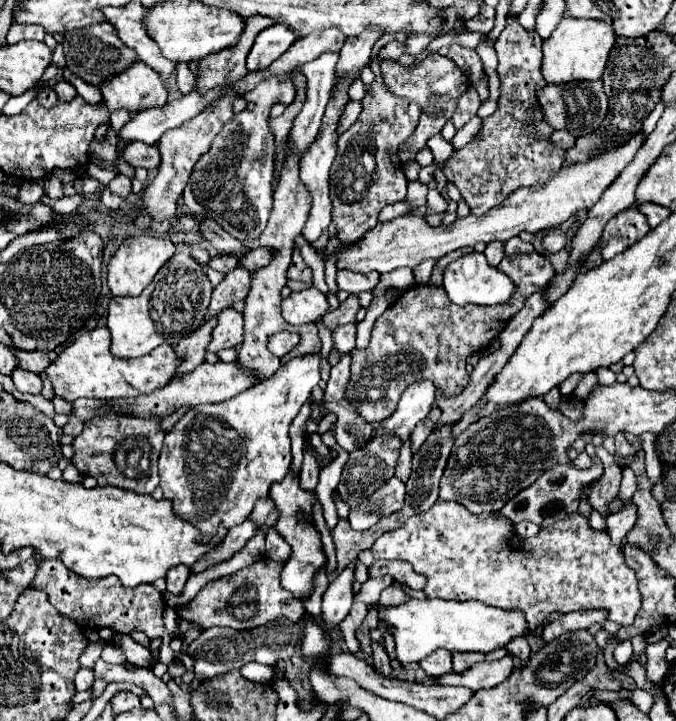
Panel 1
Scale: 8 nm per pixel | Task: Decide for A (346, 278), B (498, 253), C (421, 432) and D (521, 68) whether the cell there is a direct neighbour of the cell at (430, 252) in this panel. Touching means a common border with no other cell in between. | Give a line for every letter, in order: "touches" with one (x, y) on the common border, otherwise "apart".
A: touches (360, 272)
B: touches (495, 240)
C: apart
D: touches (527, 186)

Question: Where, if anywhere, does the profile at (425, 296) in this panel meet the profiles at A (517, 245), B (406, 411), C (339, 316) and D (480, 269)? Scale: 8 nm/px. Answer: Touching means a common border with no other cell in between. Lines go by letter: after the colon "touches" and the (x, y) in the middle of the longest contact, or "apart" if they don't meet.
A: touches (519, 253)
B: touches (402, 393)
C: apart
D: touches (484, 305)

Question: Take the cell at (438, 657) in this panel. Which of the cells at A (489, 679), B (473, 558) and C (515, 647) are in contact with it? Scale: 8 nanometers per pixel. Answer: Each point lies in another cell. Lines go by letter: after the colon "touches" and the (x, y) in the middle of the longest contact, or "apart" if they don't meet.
A: touches (442, 674)
B: apart
C: apart

